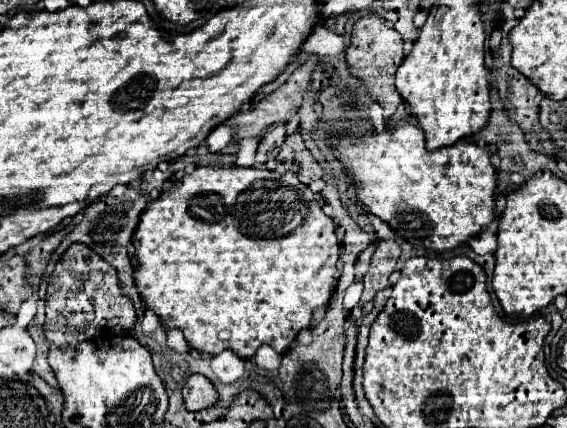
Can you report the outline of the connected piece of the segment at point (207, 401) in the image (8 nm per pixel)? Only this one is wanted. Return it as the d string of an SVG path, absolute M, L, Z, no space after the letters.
M192 374L186 380L186 384L182 388L182 396L184 396L186 408L192 412L204 410L218 402L218 394L216 394L212 382L202 374Z

